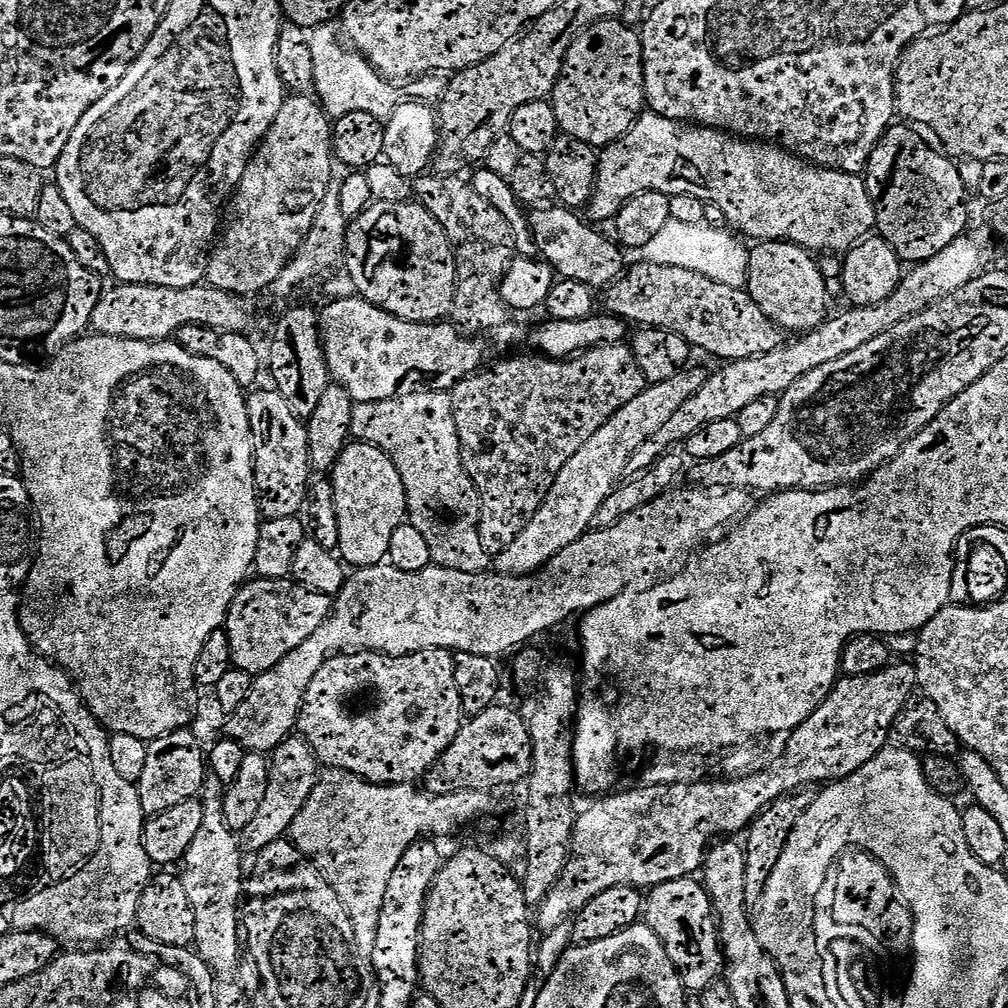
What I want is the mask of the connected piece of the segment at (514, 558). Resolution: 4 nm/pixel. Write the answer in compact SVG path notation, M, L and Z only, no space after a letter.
M689 366L674 378L666 378L666 382L648 384L642 394L634 398L634 402L626 402L626 406L610 417L606 426L595 432L582 445L582 450L578 450L578 454L574 454L574 458L562 466L538 514L518 534L516 540L497 555L497 567L506 574L531 575L589 531L593 527L592 519L599 514L600 507L615 490L616 483L625 478L634 452L673 417L674 412L707 382L709 375L709 369Z

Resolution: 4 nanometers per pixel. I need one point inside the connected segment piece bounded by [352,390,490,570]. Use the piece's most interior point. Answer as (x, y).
(417, 431)

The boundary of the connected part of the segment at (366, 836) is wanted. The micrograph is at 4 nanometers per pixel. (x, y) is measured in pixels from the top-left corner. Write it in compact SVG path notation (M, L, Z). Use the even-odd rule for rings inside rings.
M328 768L319 773L306 806L292 823L292 843L327 876L350 914L353 938L361 954L367 956L364 978L368 988L375 985L371 955L374 942L378 942L378 918L390 874L394 874L402 854L421 839L420 828L436 824L436 804L432 804L428 820L420 816L420 791L415 783L371 784L353 772Z

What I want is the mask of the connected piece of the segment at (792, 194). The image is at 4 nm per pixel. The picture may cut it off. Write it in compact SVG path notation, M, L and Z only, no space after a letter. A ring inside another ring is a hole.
M651 110L645 111L626 135L599 153L596 190L590 209L596 216L611 217L630 197L640 192L660 192L669 198L687 194L717 204L737 233L753 236L756 242L787 240L800 248L829 248L832 252L843 253L876 228L874 196L860 176L821 168L774 144L734 136L721 132L719 128L671 120Z

